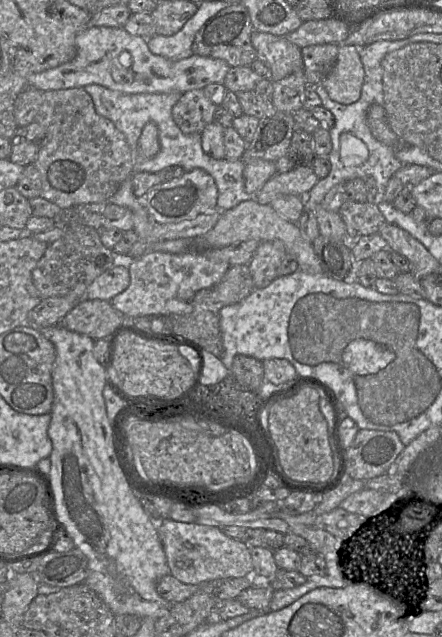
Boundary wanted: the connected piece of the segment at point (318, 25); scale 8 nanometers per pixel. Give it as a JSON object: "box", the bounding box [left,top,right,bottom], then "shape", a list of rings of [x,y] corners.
{"box":[286,17,351,48],"shape":[[[332,17],[321,20],[304,21],[301,26],[286,38],[299,48],[310,45],[335,43],[345,45],[344,40],[351,28],[344,22]]]}

